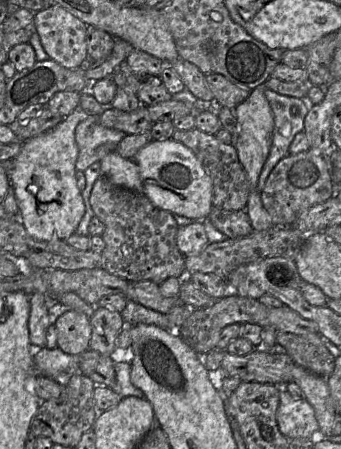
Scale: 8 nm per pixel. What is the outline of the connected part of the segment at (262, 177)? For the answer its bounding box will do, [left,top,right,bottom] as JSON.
[256,89,315,191]

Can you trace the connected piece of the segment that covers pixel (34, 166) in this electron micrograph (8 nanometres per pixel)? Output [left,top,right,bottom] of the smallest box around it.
[9,105,88,241]

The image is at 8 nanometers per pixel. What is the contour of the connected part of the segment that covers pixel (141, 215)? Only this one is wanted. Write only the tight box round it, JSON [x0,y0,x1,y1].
[90,176,185,285]

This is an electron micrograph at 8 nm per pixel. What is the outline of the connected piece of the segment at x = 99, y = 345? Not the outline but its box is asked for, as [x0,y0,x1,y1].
[89,307,124,356]

